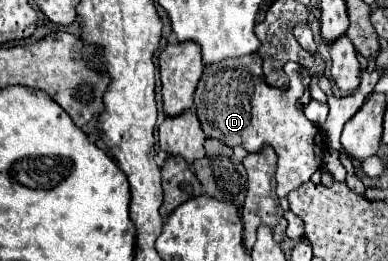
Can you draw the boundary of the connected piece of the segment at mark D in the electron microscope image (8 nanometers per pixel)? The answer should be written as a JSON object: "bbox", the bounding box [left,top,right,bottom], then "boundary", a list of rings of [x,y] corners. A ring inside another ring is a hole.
{"bbox":[195,55,323,199],"boundary":[[[247,55],[237,59],[227,59],[205,67],[199,87],[195,91],[195,113],[201,121],[201,127],[207,137],[219,139],[229,147],[241,145],[247,153],[259,153],[265,145],[271,145],[279,155],[277,161],[277,195],[279,199],[287,197],[289,191],[299,189],[309,177],[323,167],[323,157],[315,155],[315,137],[319,131],[313,125],[303,109],[295,107],[295,101],[305,92],[300,73],[301,65],[287,62],[286,68],[290,79],[289,89],[273,89],[263,81],[261,57]],[[255,103],[261,103],[261,115],[255,111]]]}

